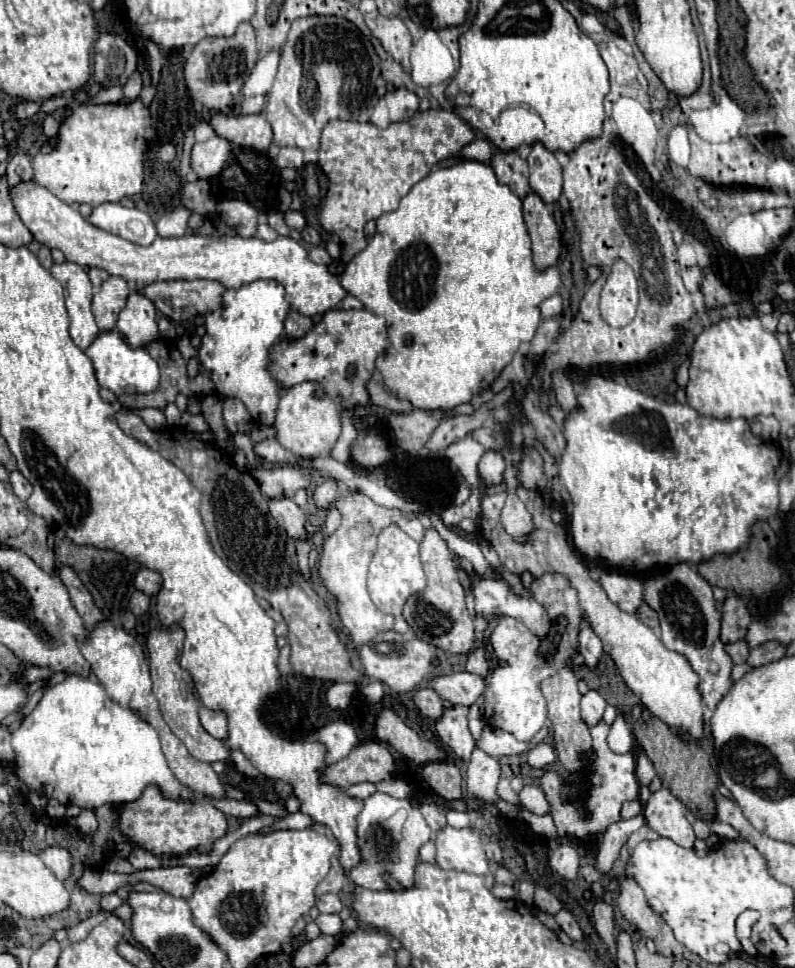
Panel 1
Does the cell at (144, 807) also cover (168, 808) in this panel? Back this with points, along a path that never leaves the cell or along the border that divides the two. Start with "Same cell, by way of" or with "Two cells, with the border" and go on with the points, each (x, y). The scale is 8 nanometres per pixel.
Same cell, by way of (156, 805)

